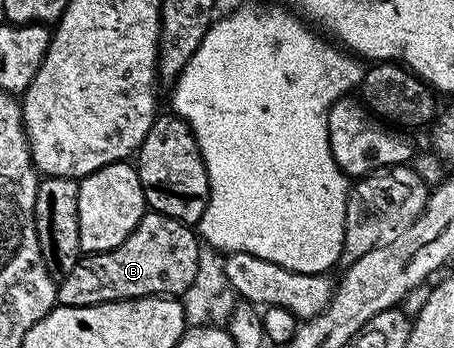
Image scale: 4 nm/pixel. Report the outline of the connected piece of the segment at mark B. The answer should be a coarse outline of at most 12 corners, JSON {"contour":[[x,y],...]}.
{"contour":[[147,212],[124,244],[88,254],[57,305],[182,296],[199,237]]}

